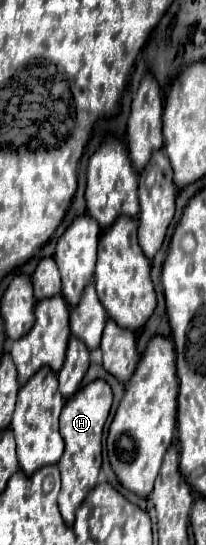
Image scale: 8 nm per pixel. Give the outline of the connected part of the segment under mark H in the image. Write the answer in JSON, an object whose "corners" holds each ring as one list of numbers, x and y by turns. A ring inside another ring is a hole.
{"corners":[[97,379,87,387,79,389,75,397,71,397,63,411,61,411,61,437,65,441,65,453,59,461,61,473,61,491,59,491,59,511,63,521,71,527,75,521,75,511,85,501,87,493,97,485,97,475,101,469,101,441,103,441,103,425,109,417,113,405,113,391,111,387]]}

